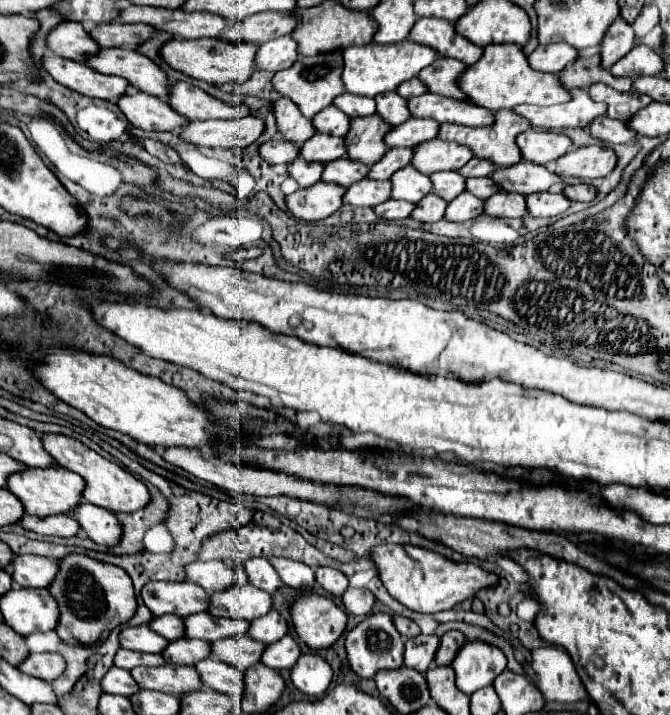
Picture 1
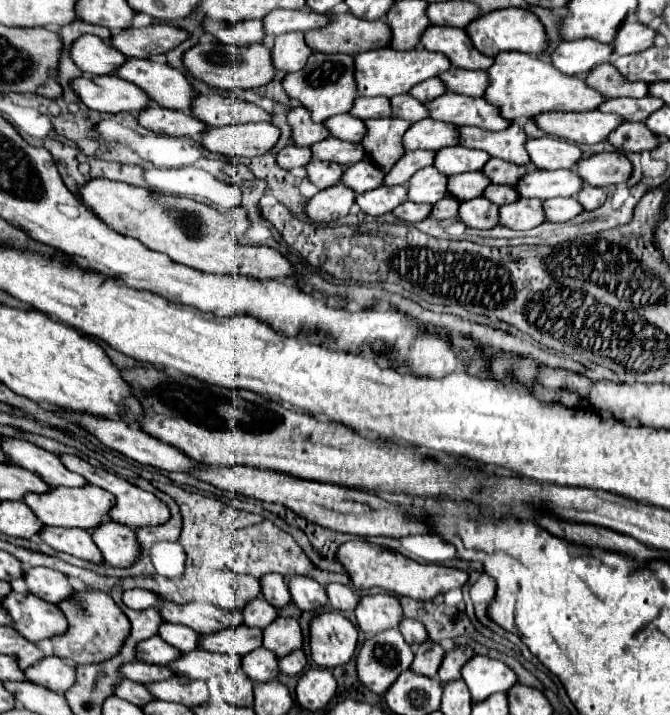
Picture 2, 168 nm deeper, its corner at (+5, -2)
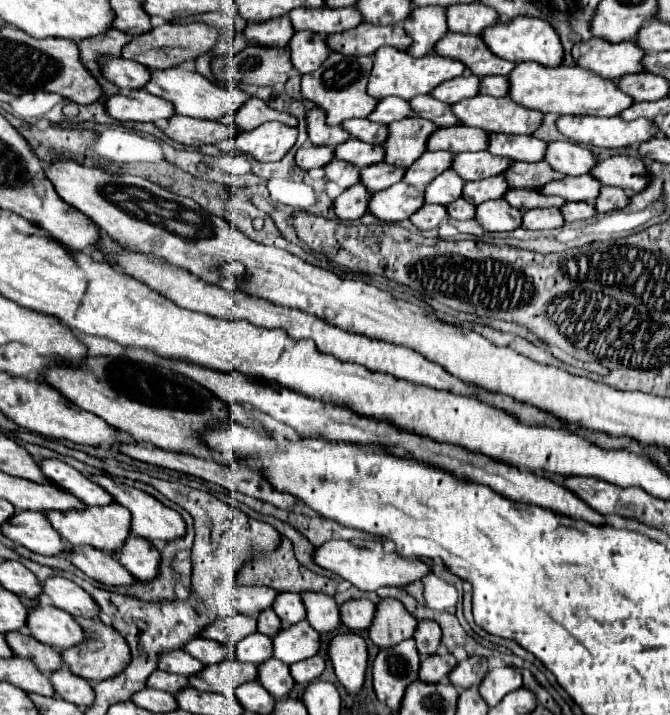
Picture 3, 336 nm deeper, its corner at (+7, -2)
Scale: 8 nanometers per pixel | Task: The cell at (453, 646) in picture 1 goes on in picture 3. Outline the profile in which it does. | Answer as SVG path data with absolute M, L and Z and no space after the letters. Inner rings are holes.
M470 656L464 662L460 662L450 674L448 680L458 688L458 690L466 690L466 688L478 688L480 682L484 680L488 672L488 662L486 658L480 656Z

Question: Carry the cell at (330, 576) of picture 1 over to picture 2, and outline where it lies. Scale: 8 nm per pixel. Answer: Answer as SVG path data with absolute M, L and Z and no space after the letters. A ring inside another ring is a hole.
M328 584L326 594L328 594L330 606L336 610L354 610L360 598L350 586L344 586L344 584Z

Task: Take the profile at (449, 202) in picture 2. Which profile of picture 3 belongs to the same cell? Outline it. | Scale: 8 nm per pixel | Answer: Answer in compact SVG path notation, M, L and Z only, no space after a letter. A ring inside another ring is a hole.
M464 198L458 202L452 202L446 206L448 208L448 216L454 220L472 220L476 214L476 206L472 206L470 202L466 202Z

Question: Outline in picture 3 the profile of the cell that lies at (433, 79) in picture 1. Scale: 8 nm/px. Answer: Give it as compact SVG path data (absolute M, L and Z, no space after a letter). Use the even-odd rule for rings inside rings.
M486 76L486 78L482 78L480 94L500 98L500 96L508 96L508 88L510 88L510 82L506 76Z

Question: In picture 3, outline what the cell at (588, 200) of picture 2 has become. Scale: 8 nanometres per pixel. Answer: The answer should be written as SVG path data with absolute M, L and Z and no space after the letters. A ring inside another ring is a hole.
M602 186L600 196L596 200L596 210L598 210L598 214L608 214L608 212L626 208L628 202L630 202L630 196L626 196L626 192L622 188Z

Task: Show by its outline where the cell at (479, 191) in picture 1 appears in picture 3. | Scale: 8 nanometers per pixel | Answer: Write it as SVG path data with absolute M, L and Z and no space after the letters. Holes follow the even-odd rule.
M508 190L508 196L504 196L508 204L520 210L530 208L562 208L566 204L560 196L544 196L540 190Z

